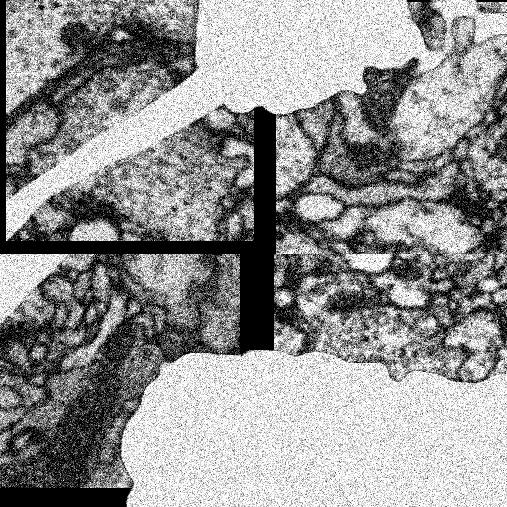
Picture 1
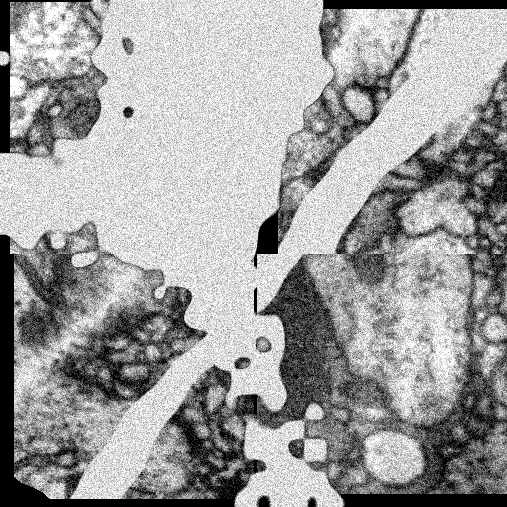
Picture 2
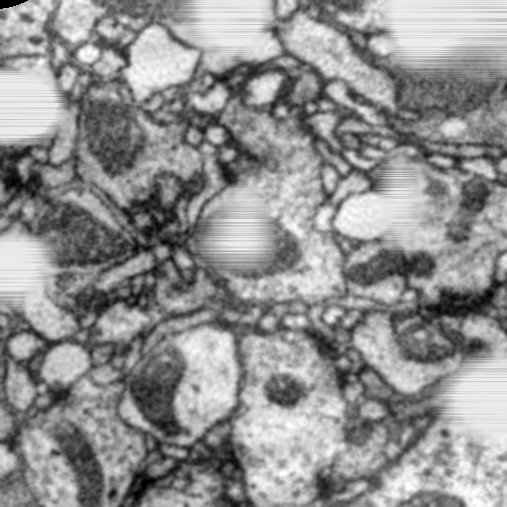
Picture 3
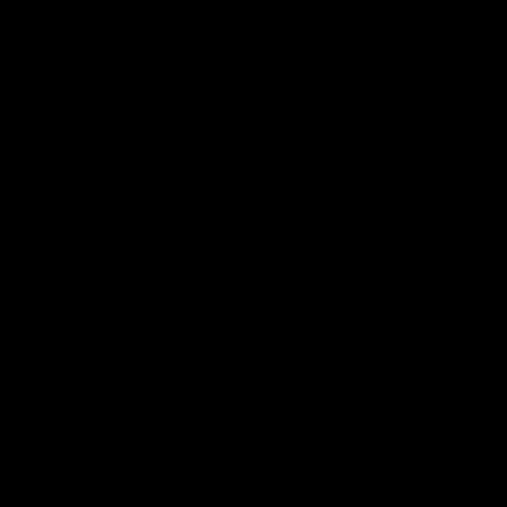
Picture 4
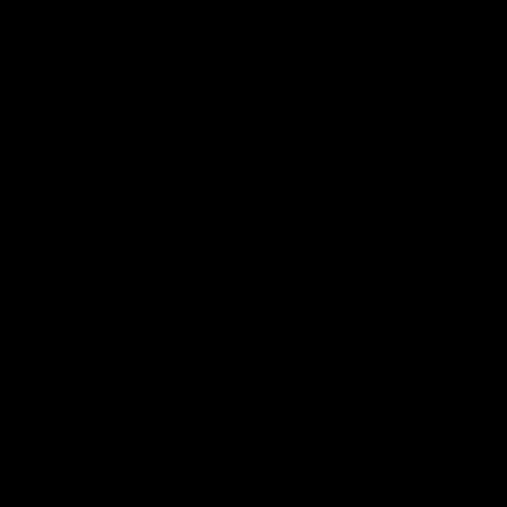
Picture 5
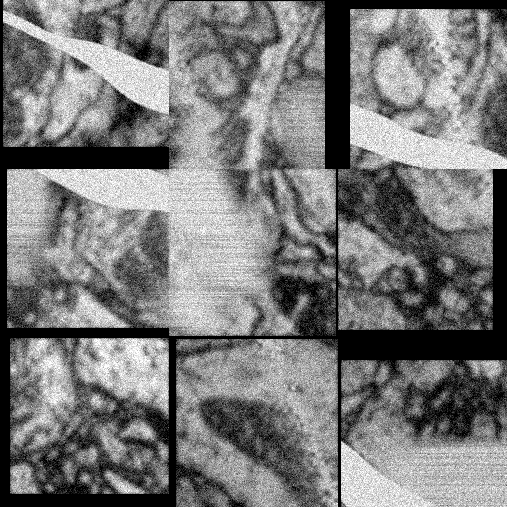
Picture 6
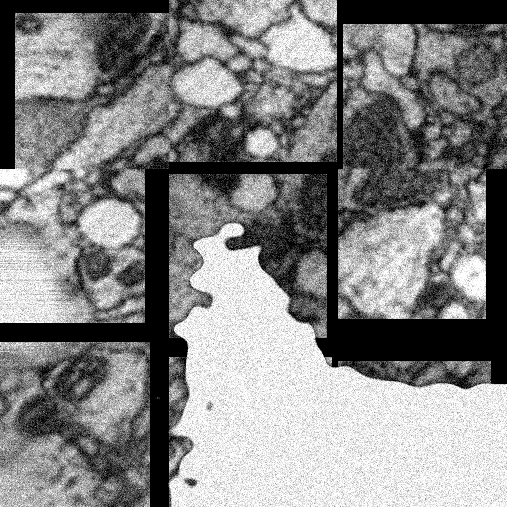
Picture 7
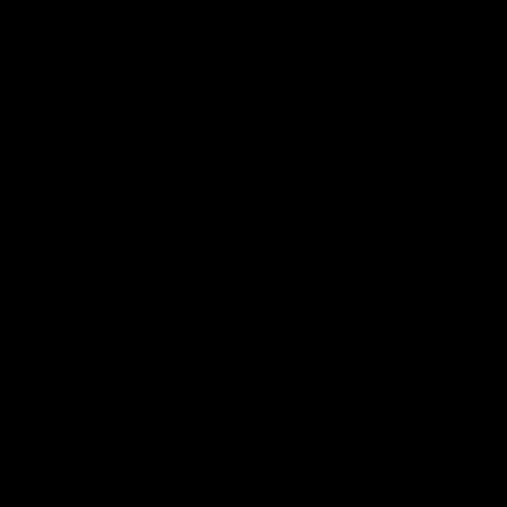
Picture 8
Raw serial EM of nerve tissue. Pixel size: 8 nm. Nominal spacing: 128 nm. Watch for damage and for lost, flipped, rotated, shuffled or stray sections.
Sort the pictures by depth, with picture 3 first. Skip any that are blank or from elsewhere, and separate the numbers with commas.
3, 7, 2, 1, 6

